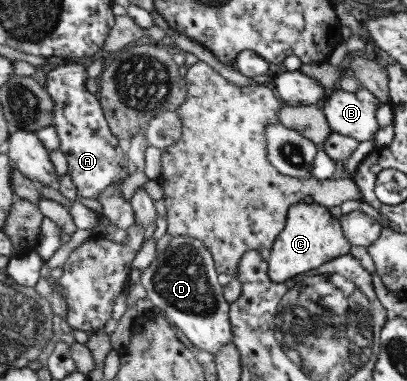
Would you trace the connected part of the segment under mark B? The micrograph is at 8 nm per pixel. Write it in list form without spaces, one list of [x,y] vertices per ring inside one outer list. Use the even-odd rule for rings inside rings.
[[[336,87],[320,104],[330,130],[352,137],[356,142],[371,141],[378,131],[374,118],[380,101],[366,89],[346,92]]]

